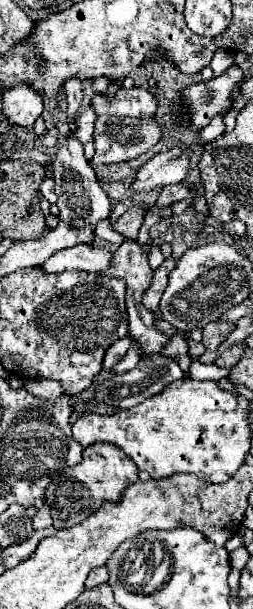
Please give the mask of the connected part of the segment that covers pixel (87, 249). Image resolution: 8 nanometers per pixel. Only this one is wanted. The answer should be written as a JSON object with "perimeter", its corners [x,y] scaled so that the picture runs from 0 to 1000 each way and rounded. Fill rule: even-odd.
{"perimeter":[[[304,401],[296,407],[273,407],[273,411],[249,411],[249,414],[225,414],[217,420],[202,420],[202,427],[186,427],[178,437],[162,440],[186,440],[186,447],[241,447],[241,443],[336,443],[336,447],[407,447],[423,440],[439,440],[447,433],[447,417],[431,411],[407,411],[407,407],[368,407],[352,401]]]}

